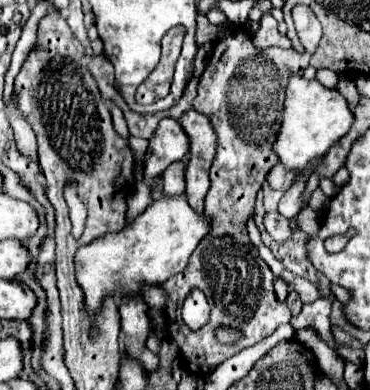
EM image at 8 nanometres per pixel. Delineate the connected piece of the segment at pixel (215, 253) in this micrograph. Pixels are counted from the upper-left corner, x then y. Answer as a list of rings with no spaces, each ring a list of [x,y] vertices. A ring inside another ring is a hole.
[[[241,26],[223,40],[217,40],[207,68],[201,74],[193,108],[205,114],[217,132],[217,156],[211,166],[211,188],[205,196],[205,210],[213,218],[213,228],[191,254],[187,268],[163,284],[169,294],[167,332],[177,342],[185,366],[195,374],[213,372],[223,360],[257,344],[291,318],[289,306],[275,296],[275,276],[271,268],[249,240],[247,220],[255,214],[255,198],[267,172],[279,162],[271,144],[275,142],[275,132],[279,132],[283,118],[287,80],[297,74],[303,76],[311,52],[313,48],[305,54],[277,48],[275,56],[265,56],[251,44],[251,34]],[[193,288],[199,288],[211,306],[209,322],[197,332],[189,330],[181,318],[183,302]],[[219,324],[243,330],[243,338],[229,346],[219,344],[213,336],[213,328]]]

